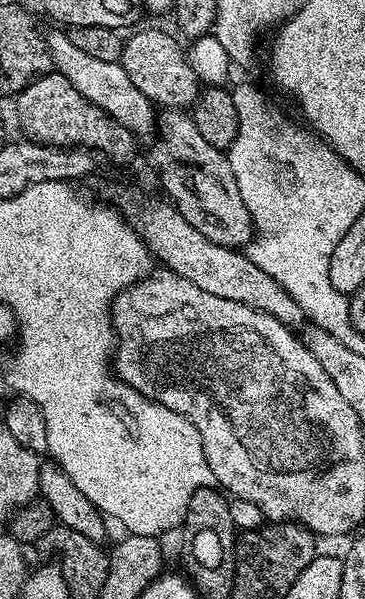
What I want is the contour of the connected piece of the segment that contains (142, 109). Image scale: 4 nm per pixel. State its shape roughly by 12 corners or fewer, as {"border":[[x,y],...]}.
{"border":[[48,31],[54,71],[143,138],[156,105],[122,63],[100,62]]}

